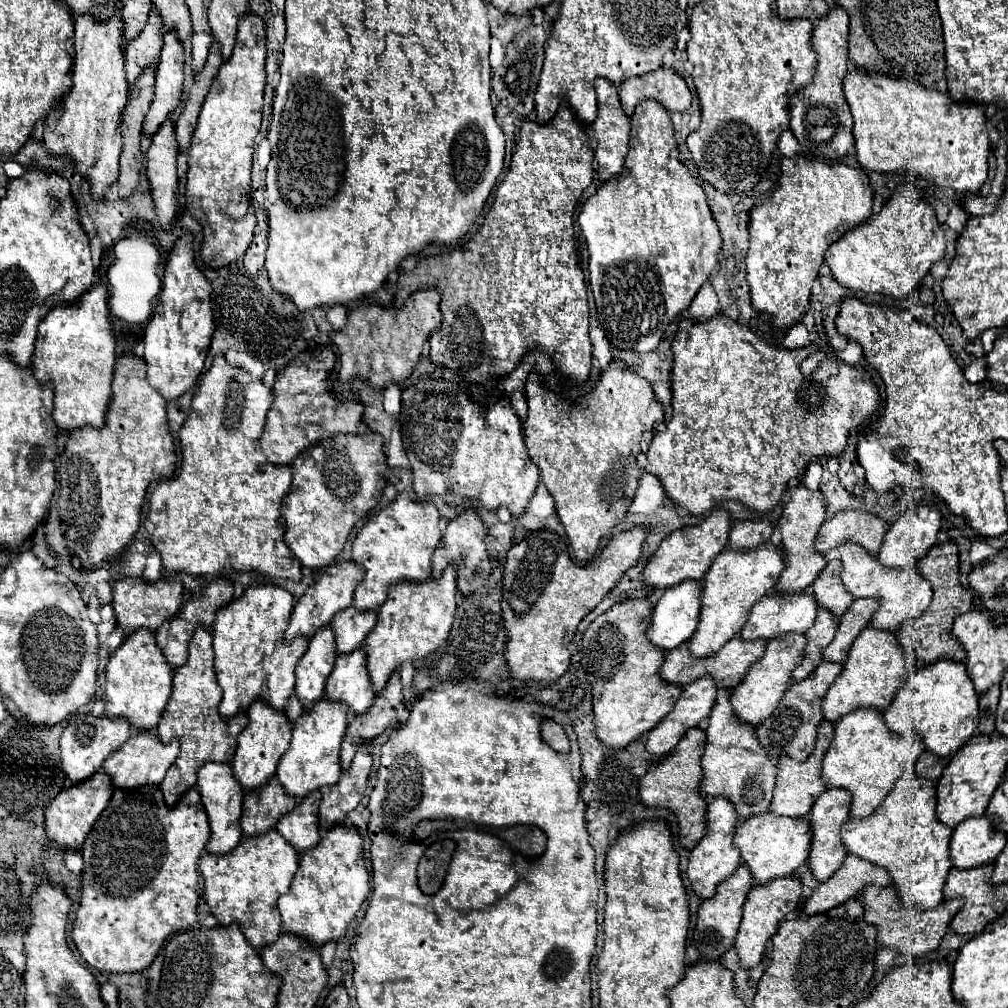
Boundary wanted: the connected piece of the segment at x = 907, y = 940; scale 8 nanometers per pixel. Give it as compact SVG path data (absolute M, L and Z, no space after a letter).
M864 887L864 921L878 931L878 947L880 949L890 949L894 947L900 953L906 953L910 957L922 957L930 951L936 951L940 947L942 937L948 931L948 925L952 917L960 911L962 899L950 899L942 901L936 909L932 911L918 911L918 909L908 909L898 903L898 897L894 895L892 887Z

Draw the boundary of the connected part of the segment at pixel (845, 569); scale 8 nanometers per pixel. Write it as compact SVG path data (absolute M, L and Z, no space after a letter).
M844 543L842 547L838 547L838 555L840 555L840 561L842 561L842 583L846 587L846 591L852 595L852 597L858 597L858 599L878 599L880 601L880 607L874 611L868 627L872 629L880 629L880 631L896 631L900 629L900 625L906 621L906 619L914 619L914 617L920 617L930 601L932 601L932 587L930 583L920 575L920 569L918 565L910 565L908 569L888 569L888 567L882 567L878 563L876 557L868 555L860 545L854 545L854 543Z

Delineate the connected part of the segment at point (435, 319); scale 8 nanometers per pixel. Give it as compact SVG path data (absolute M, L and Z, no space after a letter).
M418 291L414 295L410 295L410 299L406 301L406 307L402 309L382 309L382 307L356 307L350 311L348 315L348 323L342 331L336 331L336 341L332 335L332 343L336 343L334 347L340 351L340 377L338 381L342 385L350 385L354 379L360 379L364 383L368 383L374 391L384 391L388 389L388 385L400 385L404 387L404 383L410 379L414 365L418 363L418 359L426 353L428 349L428 339L434 331L438 331L440 327L440 293L438 291Z

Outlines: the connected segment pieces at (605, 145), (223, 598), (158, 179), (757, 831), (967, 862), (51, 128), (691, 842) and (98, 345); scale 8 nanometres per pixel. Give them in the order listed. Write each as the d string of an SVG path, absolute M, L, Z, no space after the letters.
M596 79L594 81L596 97L598 97L598 117L592 123L594 137L596 137L596 173L600 181L608 181L612 177L618 177L624 169L624 157L628 153L628 135L630 135L630 119L620 109L618 101L618 89L608 79Z
M218 579L218 581L210 583L204 591L194 593L194 595L184 603L184 607L180 609L180 613L178 613L176 617L170 619L168 623L164 623L164 625L156 631L156 643L158 643L158 647L162 649L166 661L170 663L170 667L174 667L174 669L176 669L176 667L182 667L182 665L188 661L188 643L190 643L194 631L196 631L198 627L208 627L208 629L210 629L212 623L214 623L214 619L216 619L216 611L220 611L222 607L226 607L232 599L234 599L234 587L232 587L232 583L226 581L226 579Z
M166 119L162 127L152 137L152 145L148 149L148 165L146 177L150 183L150 195L154 199L154 211L158 217L158 225L164 231L172 231L174 215L176 215L176 191L178 191L178 177L176 177L176 157L178 145L174 137L172 121Z
M774 813L754 815L742 823L734 833L734 845L740 849L742 865L752 873L756 885L766 885L776 877L788 877L794 869L804 865L810 849L810 829L808 819L790 819L778 817Z
M986 815L966 819L950 839L950 859L958 869L974 869L992 863L1006 845L1006 835Z
M116 13L106 23L98 23L90 15L74 21L74 69L72 89L44 121L42 143L50 155L70 157L74 171L90 183L92 195L106 195L108 187L118 179L118 157L122 149L120 123L128 101L124 53L122 53L122 17Z
M694 727L692 731L688 731L680 743L676 745L676 749L662 761L654 763L650 767L650 771L640 779L640 799L644 805L652 805L652 807L660 807L660 809L668 809L674 813L676 821L678 821L678 829L680 829L680 845L686 851L692 851L696 847L696 843L704 837L706 833L706 801L700 799L698 795L698 783L702 779L702 769L700 769L700 757L704 751L704 743L706 743L706 733L698 727Z
M90 287L74 305L58 305L38 325L36 349L32 355L32 371L38 383L54 385L52 419L62 433L78 427L104 427L106 409L110 403L110 383L116 363L116 341L112 333L106 287Z

